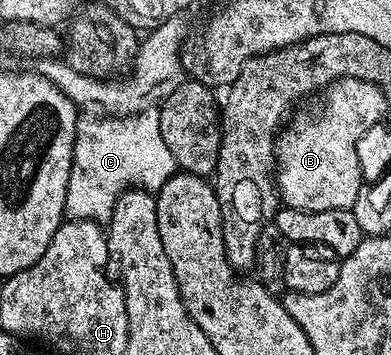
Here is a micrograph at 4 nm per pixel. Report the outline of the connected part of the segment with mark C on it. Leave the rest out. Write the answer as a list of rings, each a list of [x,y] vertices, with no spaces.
[[[145,109],[137,115],[119,117],[84,117],[77,122],[70,181],[66,185],[65,216],[69,220],[89,219],[107,224],[115,202],[127,188],[158,192],[178,168],[174,153],[162,141],[160,113]]]

